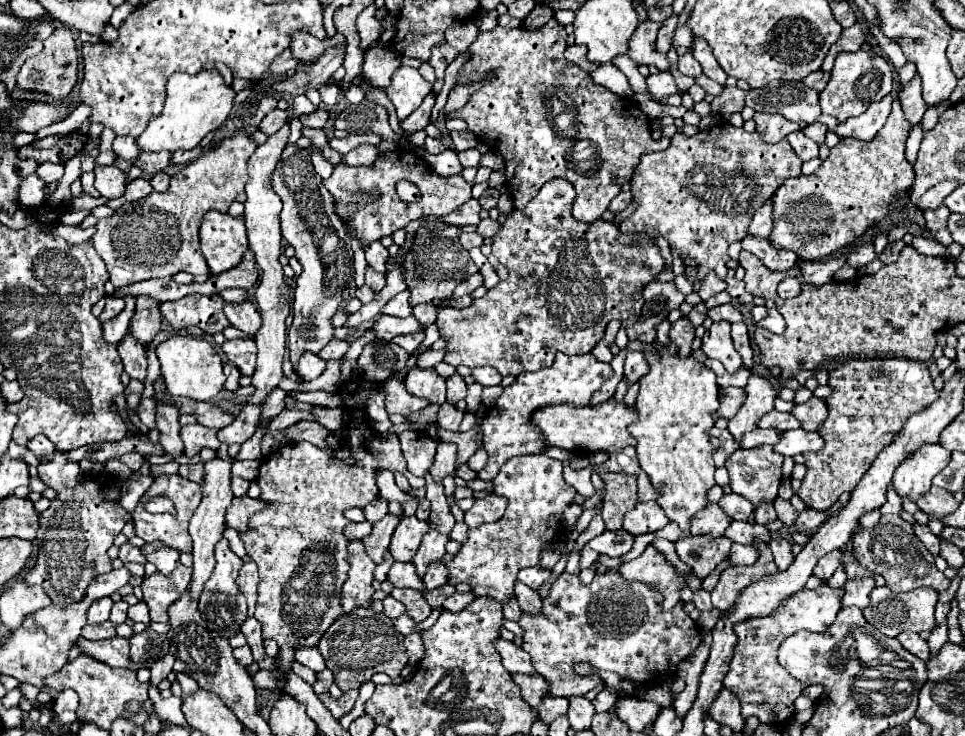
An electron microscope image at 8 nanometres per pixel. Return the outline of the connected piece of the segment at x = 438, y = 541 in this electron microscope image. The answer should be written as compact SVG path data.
M430 526L430 532L424 536L418 552L412 558L412 562L416 566L416 572L420 574L420 578L426 572L426 566L430 562L440 562L442 560L442 556L446 554L446 542L448 542L448 536L436 532L434 526Z

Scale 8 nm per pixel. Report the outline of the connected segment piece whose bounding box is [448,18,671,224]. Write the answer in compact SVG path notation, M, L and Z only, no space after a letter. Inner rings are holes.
M552 18L548 24L544 24L538 30L524 30L514 28L506 30L502 26L496 26L490 32L480 32L476 42L470 46L470 54L474 54L464 68L460 70L462 82L478 82L486 76L486 72L496 70L498 78L492 80L488 86L474 92L462 110L450 114L448 118L462 118L468 124L468 130L476 136L490 140L490 148L502 154L506 168L506 188L510 190L510 196L514 200L516 208L524 208L542 188L544 182L550 178L566 178L576 188L576 206L574 206L574 218L578 222L594 222L598 220L610 200L622 192L622 184L628 182L640 162L640 156L646 152L662 151L668 148L671 139L662 136L658 140L650 136L650 120L648 116L632 102L630 98L620 98L608 88L594 84L588 72L580 70L580 66L568 62L564 58L566 48L566 30L564 26ZM546 102L572 102L566 110L552 112Z

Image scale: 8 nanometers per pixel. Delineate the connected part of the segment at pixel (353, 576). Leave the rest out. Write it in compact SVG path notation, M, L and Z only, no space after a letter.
M360 540L348 544L350 552L350 570L348 570L348 580L342 586L342 608L344 612L352 612L356 606L366 604L372 594L372 572L376 568L374 560L368 558L364 544Z

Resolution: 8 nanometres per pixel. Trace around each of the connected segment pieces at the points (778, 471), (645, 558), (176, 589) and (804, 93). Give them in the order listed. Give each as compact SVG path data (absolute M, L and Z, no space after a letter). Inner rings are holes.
M772 446L736 450L726 460L732 492L746 496L754 506L764 500L772 502L782 482L782 462L782 454Z
M652 544L636 560L620 564L618 574L622 574L628 582L648 584L656 594L662 596L662 610L672 610L680 602L680 592L688 586L690 576L686 572L678 572L676 566L672 566Z
M178 564L178 568L174 572L170 572L168 576L156 572L156 574L144 578L144 582L142 582L144 602L148 604L150 618L154 622L168 622L166 610L188 588L190 576L192 576L192 568Z
M770 82L754 88L746 96L746 104L756 112L782 114L792 122L816 122L820 116L818 92L804 82Z

